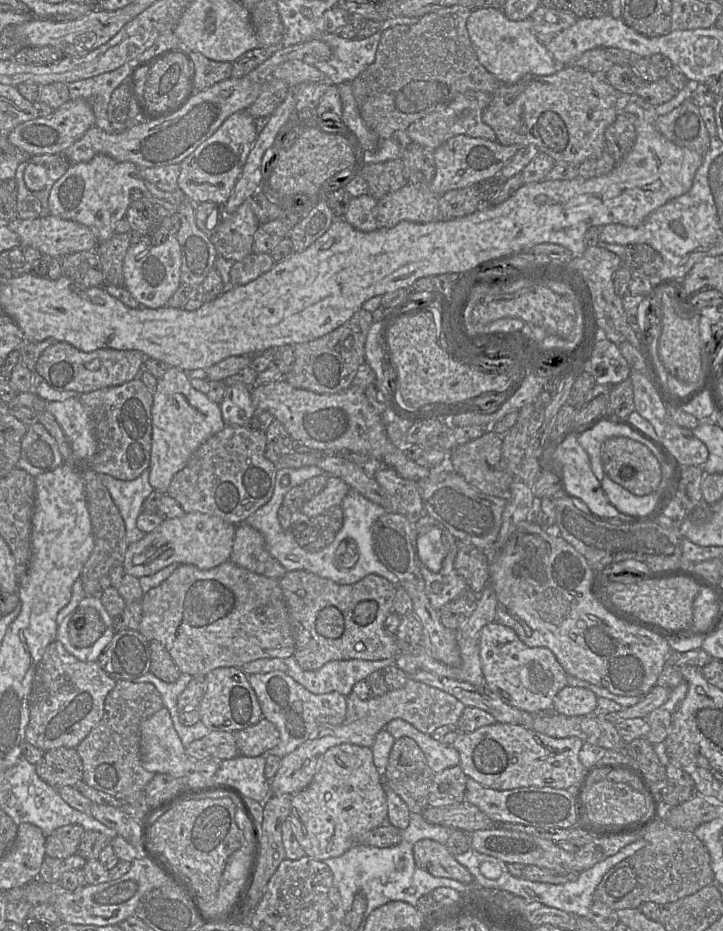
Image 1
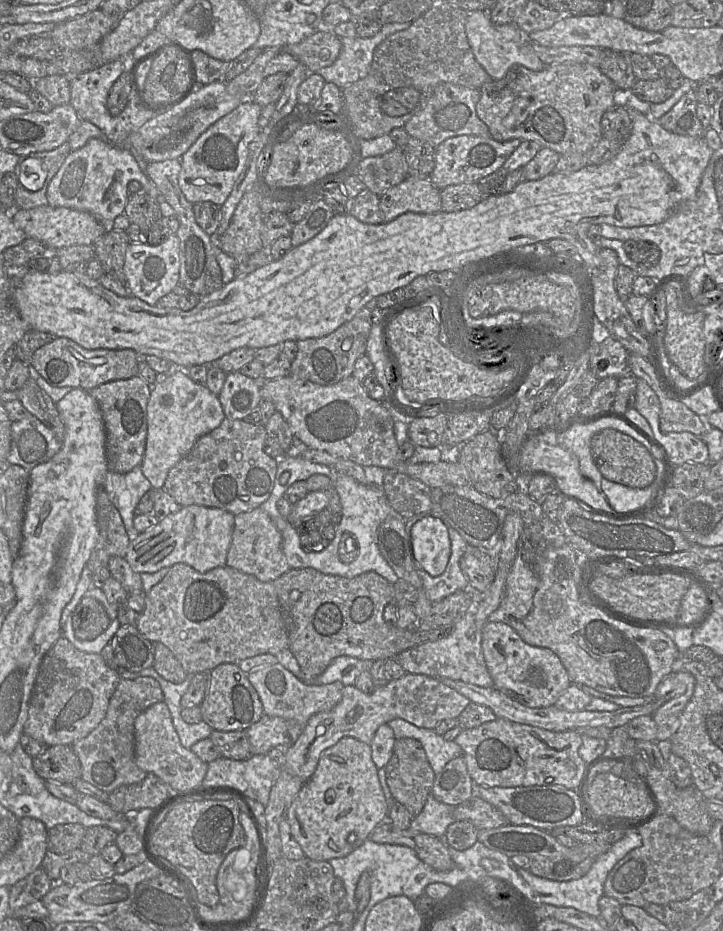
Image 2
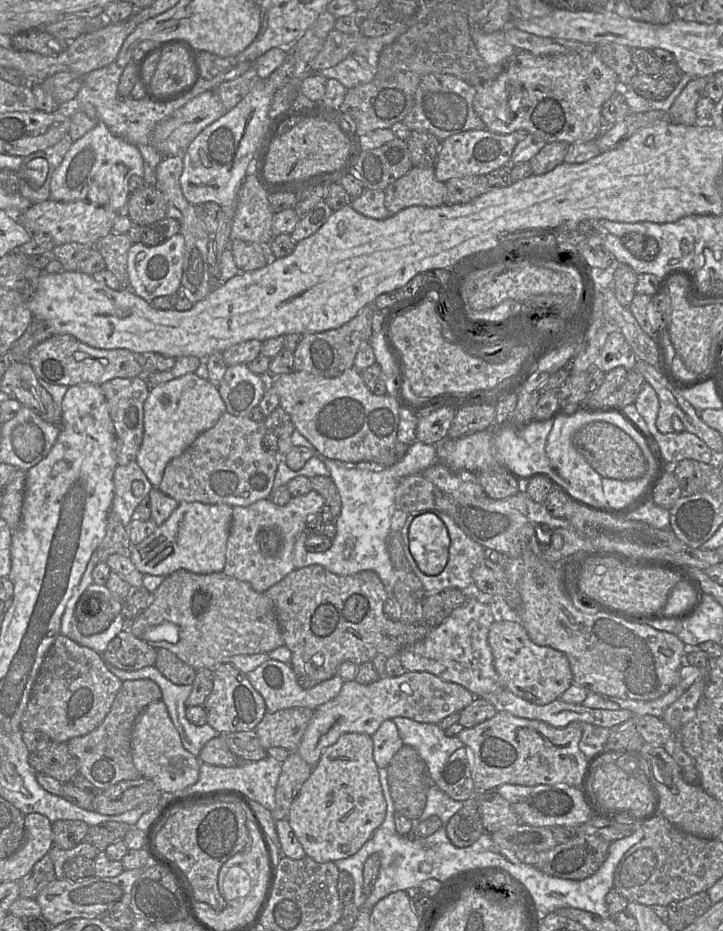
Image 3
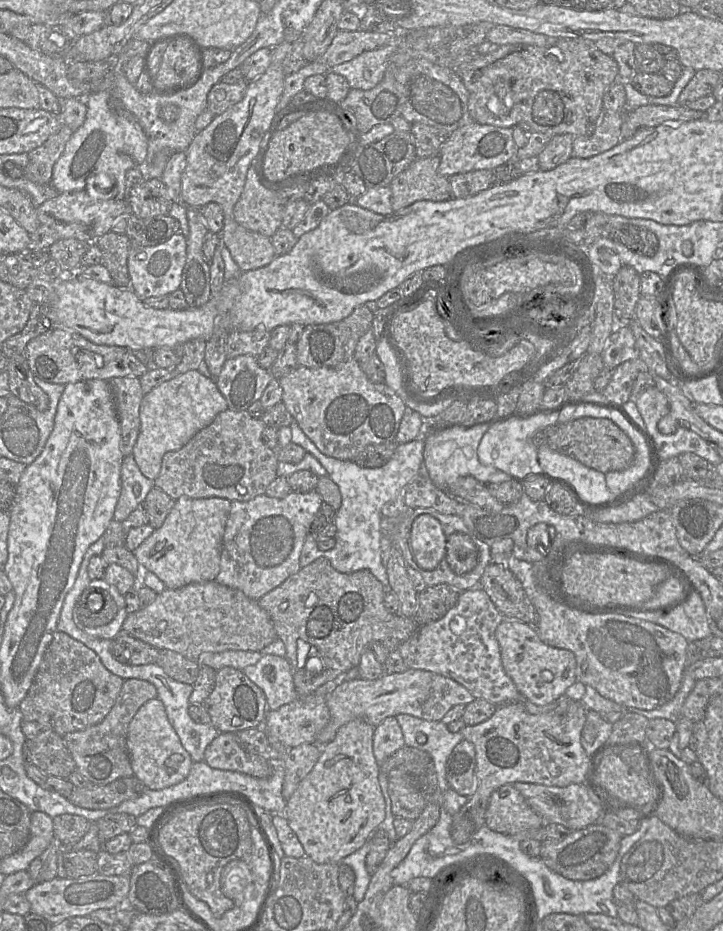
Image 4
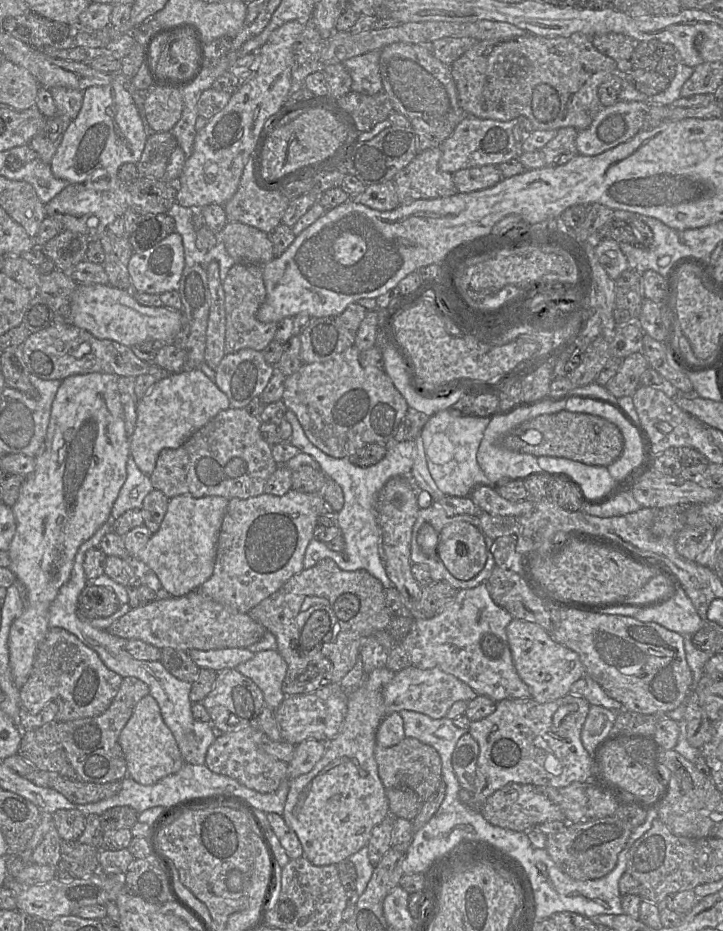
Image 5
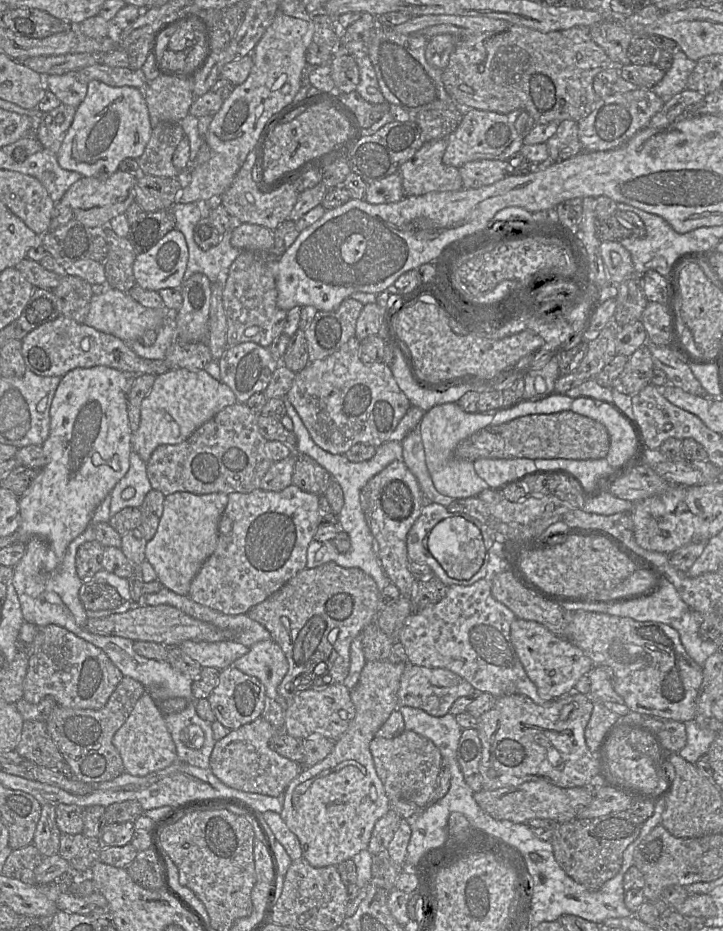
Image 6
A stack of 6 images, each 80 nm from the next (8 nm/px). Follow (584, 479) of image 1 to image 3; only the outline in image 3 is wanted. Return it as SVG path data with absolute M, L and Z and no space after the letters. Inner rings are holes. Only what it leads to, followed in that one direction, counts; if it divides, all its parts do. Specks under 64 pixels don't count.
M554 418L543 421L533 419L522 428L515 428L508 425L479 431L457 439L446 438L441 444L436 445L438 448L439 463L443 463L452 469L465 469L470 472L507 469L520 480L539 474L547 475L555 485L564 489L571 498L599 508L610 508L607 500L604 504L596 504L589 494L563 479L551 466L545 452L545 447L553 423Z

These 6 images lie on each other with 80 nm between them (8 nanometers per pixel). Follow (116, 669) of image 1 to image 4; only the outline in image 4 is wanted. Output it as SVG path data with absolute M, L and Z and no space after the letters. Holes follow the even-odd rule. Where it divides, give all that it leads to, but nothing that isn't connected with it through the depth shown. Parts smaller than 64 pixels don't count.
M121 630L112 640L111 653L118 662L136 666L156 663L159 649Z

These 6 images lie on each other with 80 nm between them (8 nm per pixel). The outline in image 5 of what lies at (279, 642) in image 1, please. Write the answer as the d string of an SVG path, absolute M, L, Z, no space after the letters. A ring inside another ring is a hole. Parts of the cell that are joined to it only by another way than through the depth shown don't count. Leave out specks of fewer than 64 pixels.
M198 590L182 597L154 599L147 604L131 608L112 623L107 633L129 640L141 640L160 650L173 648L188 651L224 648L247 648L259 642L266 629L248 613L237 613L204 596Z

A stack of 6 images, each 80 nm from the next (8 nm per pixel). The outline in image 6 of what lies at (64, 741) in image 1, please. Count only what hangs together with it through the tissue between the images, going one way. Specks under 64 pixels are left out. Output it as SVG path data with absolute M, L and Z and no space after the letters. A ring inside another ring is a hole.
M55 624L38 629L34 640L27 646L27 654L23 699L32 704L52 696L62 707L99 710L124 677L103 650Z

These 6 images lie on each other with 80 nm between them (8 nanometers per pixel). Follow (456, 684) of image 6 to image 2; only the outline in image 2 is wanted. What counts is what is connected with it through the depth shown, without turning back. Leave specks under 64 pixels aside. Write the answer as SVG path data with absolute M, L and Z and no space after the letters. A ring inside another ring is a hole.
M406 673L366 694L354 685L345 686L340 702L329 711L314 714L308 720L299 738L287 746L283 769L304 782L313 775L322 752L343 737L352 737L371 746L377 729L393 719L403 719L419 728L435 729L443 720L456 719L471 701L439 679Z

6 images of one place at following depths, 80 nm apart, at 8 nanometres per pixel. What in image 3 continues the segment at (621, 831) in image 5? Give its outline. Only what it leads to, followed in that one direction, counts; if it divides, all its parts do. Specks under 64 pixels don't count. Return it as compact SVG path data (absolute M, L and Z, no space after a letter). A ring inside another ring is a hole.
M575 835L565 843L538 853L538 870L562 879L584 880L592 876L608 856L610 843L595 835Z

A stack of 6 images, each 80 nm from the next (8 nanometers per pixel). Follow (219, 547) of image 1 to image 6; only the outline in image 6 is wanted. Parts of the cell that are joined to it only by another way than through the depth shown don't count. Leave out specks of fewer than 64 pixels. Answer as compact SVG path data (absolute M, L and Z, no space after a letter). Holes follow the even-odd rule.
M176 492L164 498L157 531L145 547L145 560L152 565L164 588L188 595L193 578L217 547L219 521L227 503L227 494L220 492L204 495Z

